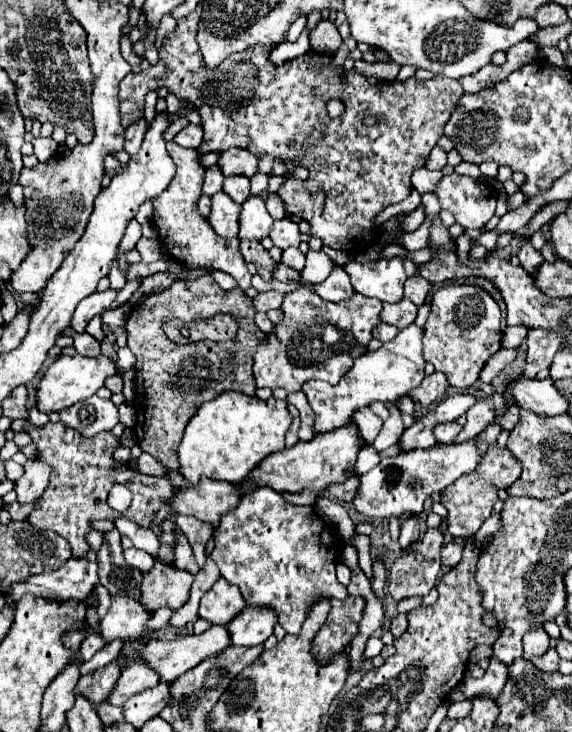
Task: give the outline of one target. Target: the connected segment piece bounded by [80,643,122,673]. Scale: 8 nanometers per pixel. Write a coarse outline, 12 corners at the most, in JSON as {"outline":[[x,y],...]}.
{"outline":[[106,643],[80,673],[92,673],[118,657],[122,643]]}

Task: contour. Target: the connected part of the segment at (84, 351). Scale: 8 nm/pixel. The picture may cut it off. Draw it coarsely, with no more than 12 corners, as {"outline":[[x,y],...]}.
{"outline":[[72,328],[63,335],[74,340],[74,349],[84,357],[98,357],[100,343],[88,333]]}

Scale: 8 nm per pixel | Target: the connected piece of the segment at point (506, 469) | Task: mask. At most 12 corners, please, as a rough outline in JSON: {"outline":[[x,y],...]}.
{"outline":[[498,445],[442,491],[452,537],[474,535],[522,473]]}

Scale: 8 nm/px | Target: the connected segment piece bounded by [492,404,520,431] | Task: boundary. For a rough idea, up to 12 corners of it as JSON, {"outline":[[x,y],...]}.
{"outline":[[517,404],[492,423],[498,423],[511,431],[519,420],[520,407]]}

